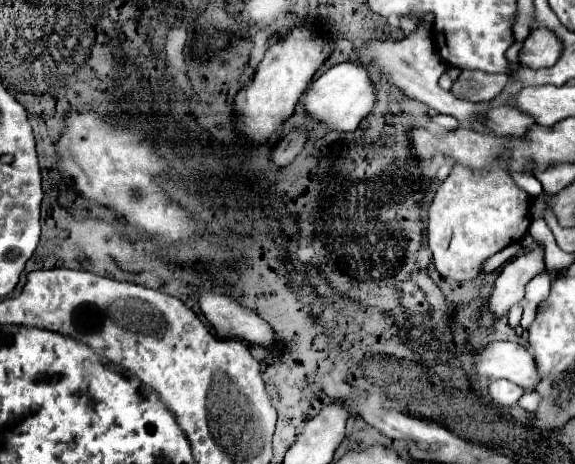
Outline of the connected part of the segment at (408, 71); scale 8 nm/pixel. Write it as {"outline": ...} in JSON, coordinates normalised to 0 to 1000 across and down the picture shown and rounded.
{"outline":[[[723,41],[723,54],[727,54],[727,63],[717,75],[710,75],[696,88],[682,88],[682,84],[633,88],[619,106],[619,131],[626,140],[640,144],[640,149],[650,144],[654,157],[671,162],[682,175],[682,183],[689,183],[706,209],[723,213],[723,218],[744,226],[748,235],[755,235],[762,244],[776,244],[776,248],[793,252],[797,261],[817,265],[817,252],[824,252],[824,235],[838,235],[838,226],[821,226],[814,218],[797,218],[783,196],[765,192],[762,157],[776,153],[776,136],[772,136],[772,149],[769,149],[769,123],[762,119],[755,93],[751,93],[748,67],[730,54],[730,41]]]}

